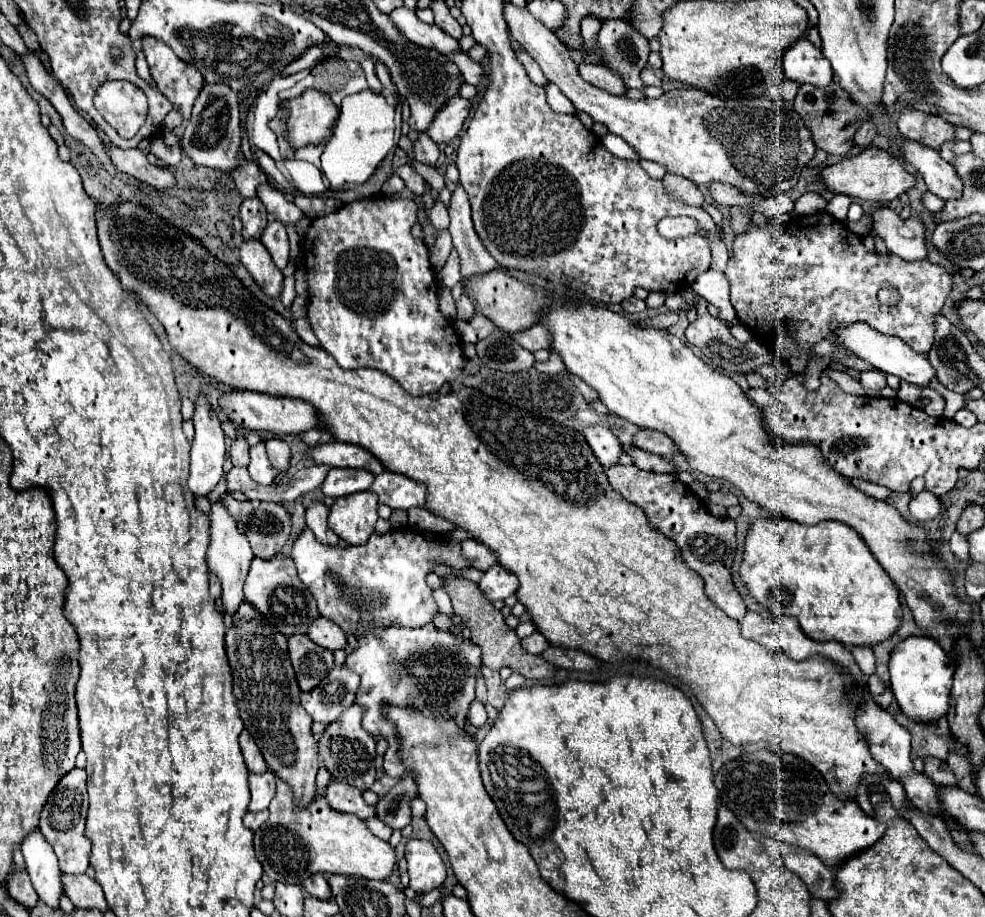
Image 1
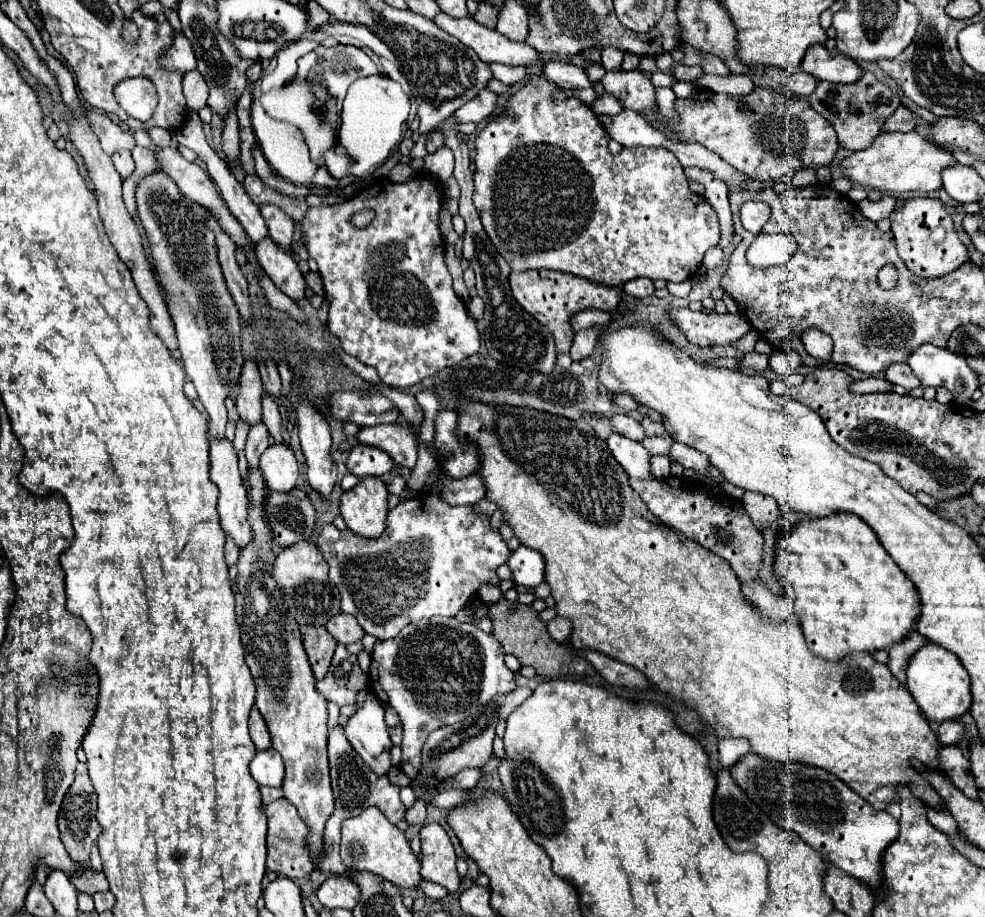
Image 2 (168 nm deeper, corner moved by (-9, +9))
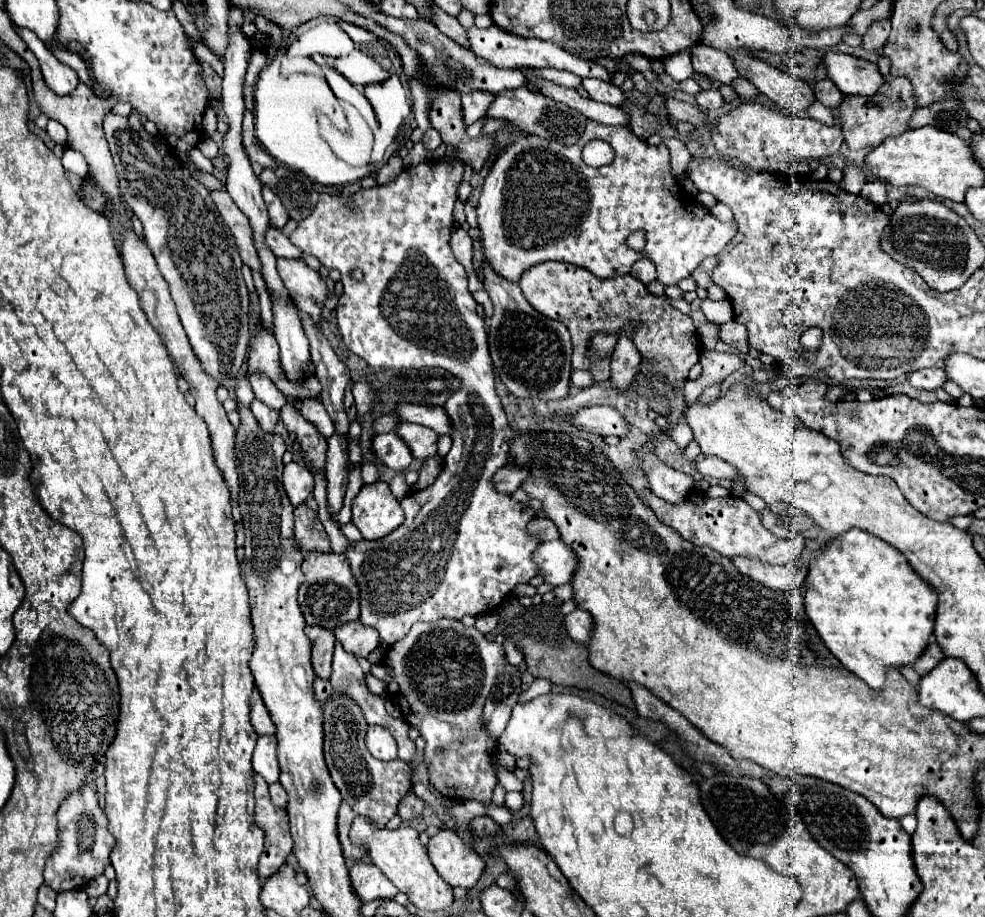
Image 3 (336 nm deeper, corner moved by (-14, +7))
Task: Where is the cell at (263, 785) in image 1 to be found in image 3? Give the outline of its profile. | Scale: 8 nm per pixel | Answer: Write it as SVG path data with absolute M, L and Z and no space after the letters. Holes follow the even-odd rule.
M274 735L258 737L258 745L252 755L252 767L254 767L254 773L264 777L266 783L276 783L280 779L280 765L278 765Z

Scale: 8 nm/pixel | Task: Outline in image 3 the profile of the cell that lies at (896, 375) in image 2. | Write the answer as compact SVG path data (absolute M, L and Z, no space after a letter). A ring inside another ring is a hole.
M920 369L920 371L914 371L912 375L908 375L908 383L916 389L936 389L936 387L942 387L946 381L946 373L942 369Z

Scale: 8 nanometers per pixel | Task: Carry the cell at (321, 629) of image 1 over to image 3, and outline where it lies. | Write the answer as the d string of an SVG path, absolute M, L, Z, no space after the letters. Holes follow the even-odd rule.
M360 621L336 625L334 635L344 645L346 651L360 655L360 657L368 657L368 653L374 651L380 643L378 631L372 629L372 627L364 627Z

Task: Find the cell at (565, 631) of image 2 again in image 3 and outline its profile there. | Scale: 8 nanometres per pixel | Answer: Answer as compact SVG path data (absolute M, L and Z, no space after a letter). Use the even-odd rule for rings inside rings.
M576 609L570 615L566 615L564 619L564 629L568 633L568 637L576 643L586 643L592 633L592 617L588 615L588 611Z

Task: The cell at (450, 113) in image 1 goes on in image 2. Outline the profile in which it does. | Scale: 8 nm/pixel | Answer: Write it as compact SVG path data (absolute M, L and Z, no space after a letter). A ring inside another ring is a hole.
M483 89L483 93L479 93L479 97L471 99L467 105L463 105L461 109L455 111L455 119L459 123L467 123L467 121L479 123L495 111L497 99L499 99L497 93L493 93L491 89Z

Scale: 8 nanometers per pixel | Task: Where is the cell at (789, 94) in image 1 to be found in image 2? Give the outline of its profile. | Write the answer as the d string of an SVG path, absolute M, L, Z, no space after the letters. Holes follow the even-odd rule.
M797 71L797 73L793 73L789 79L787 79L787 87L795 93L795 95L799 95L799 97L809 97L813 91L815 91L815 87L817 87L817 79L815 77L811 77L809 73L805 73L805 71Z

